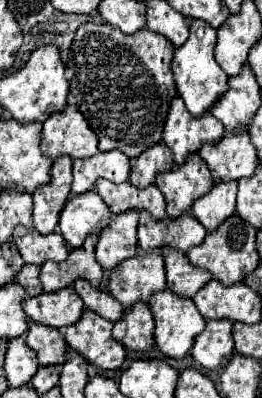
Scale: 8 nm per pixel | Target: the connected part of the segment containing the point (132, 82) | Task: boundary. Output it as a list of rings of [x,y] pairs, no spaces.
[[[86,23],[76,31],[76,39],[70,47],[70,61],[66,63],[66,75],[70,81],[70,93],[78,101],[78,111],[86,117],[88,125],[98,135],[100,151],[118,149],[124,155],[136,159],[136,155],[140,155],[144,149],[162,141],[170,101],[178,95],[172,77],[172,55],[174,45],[148,29],[134,35],[124,35],[110,23]]]

